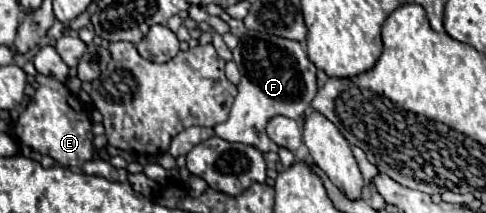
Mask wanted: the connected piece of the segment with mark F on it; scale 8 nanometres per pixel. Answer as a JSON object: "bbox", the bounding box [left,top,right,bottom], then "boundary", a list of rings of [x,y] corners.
{"bbox":[215,31,317,151],"boundary":[[[249,31],[239,41],[239,47],[233,49],[233,61],[241,73],[241,83],[237,87],[239,93],[229,119],[215,127],[215,135],[231,143],[253,145],[259,151],[277,151],[279,147],[269,141],[265,125],[275,115],[299,119],[311,107],[317,93],[317,69],[309,61],[301,43],[259,31]]]}

